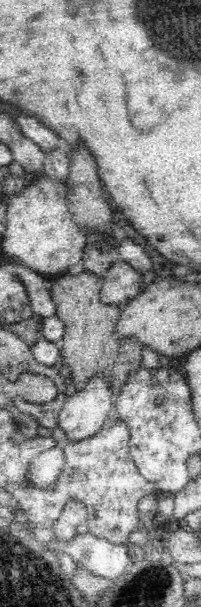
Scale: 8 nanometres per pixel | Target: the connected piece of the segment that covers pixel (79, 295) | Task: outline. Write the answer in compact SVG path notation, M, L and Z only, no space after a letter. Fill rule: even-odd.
M88 270L82 273L64 272L53 278L50 286L52 298L56 302L56 316L66 324L63 347L60 357L70 366L70 382L80 391L96 372L104 372L104 376L111 381L114 395L120 395L126 376L133 372L141 363L142 342L138 336L116 335L116 325L122 307L120 304L108 304L100 299L102 282L105 274L94 274Z

